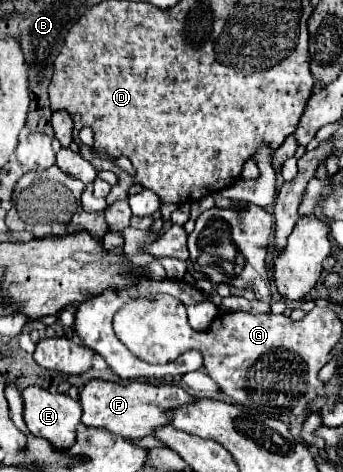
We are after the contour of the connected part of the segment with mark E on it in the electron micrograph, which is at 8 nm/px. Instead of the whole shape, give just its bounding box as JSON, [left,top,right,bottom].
[22,387,80,449]

